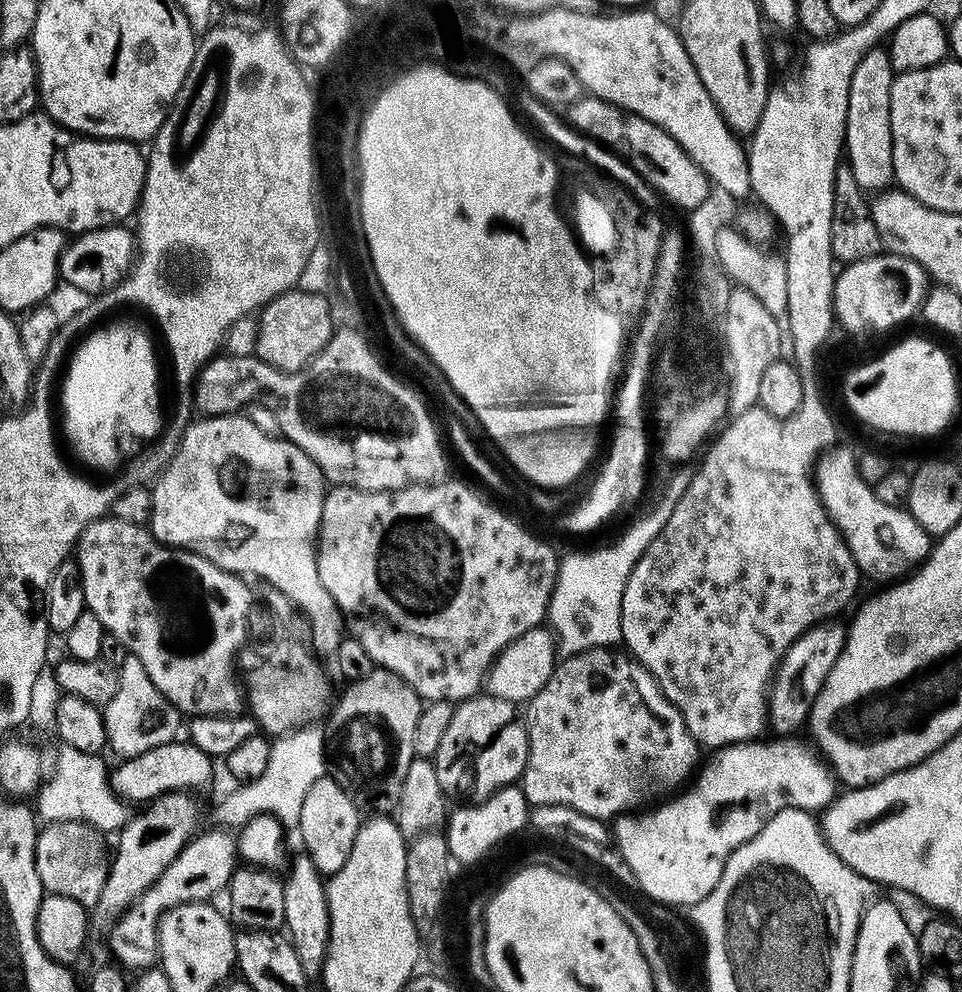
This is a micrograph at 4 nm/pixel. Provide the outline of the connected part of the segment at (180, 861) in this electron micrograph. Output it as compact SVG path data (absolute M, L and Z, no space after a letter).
M210 828L210 831L201 834L195 835L184 845L178 857L166 866L159 878L109 929L106 936L108 946L121 967L132 968L134 972L155 967L160 952L157 926L160 925L163 915L178 905L209 901L214 898L214 894L229 885L238 866L237 839L222 828Z

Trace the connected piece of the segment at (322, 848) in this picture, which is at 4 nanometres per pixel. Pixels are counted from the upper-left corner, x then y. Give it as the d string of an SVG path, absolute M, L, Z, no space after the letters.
M325 774L306 794L306 802L302 802L302 818L298 825L300 840L304 843L303 851L312 857L314 866L321 877L331 878L346 866L346 858L350 858L350 850L354 846L354 838L362 823L361 809L342 790L342 786L331 775Z

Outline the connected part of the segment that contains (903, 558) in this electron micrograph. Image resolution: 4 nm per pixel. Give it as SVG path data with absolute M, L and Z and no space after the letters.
M833 446L820 453L814 469L816 492L820 495L826 514L840 531L854 562L861 573L872 580L892 582L911 573L928 557L930 537L907 507L886 506L878 498L875 487L868 484L859 473L857 453L848 448Z

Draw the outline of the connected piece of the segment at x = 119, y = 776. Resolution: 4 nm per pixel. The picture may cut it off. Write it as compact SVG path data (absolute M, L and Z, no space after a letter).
M173 742L154 746L154 750L146 750L146 754L129 756L121 759L119 763L120 765L113 767L110 772L110 783L116 795L127 802L151 802L157 796L165 796L168 792L200 794L212 780L214 760L213 757L202 754L202 750L192 744Z

